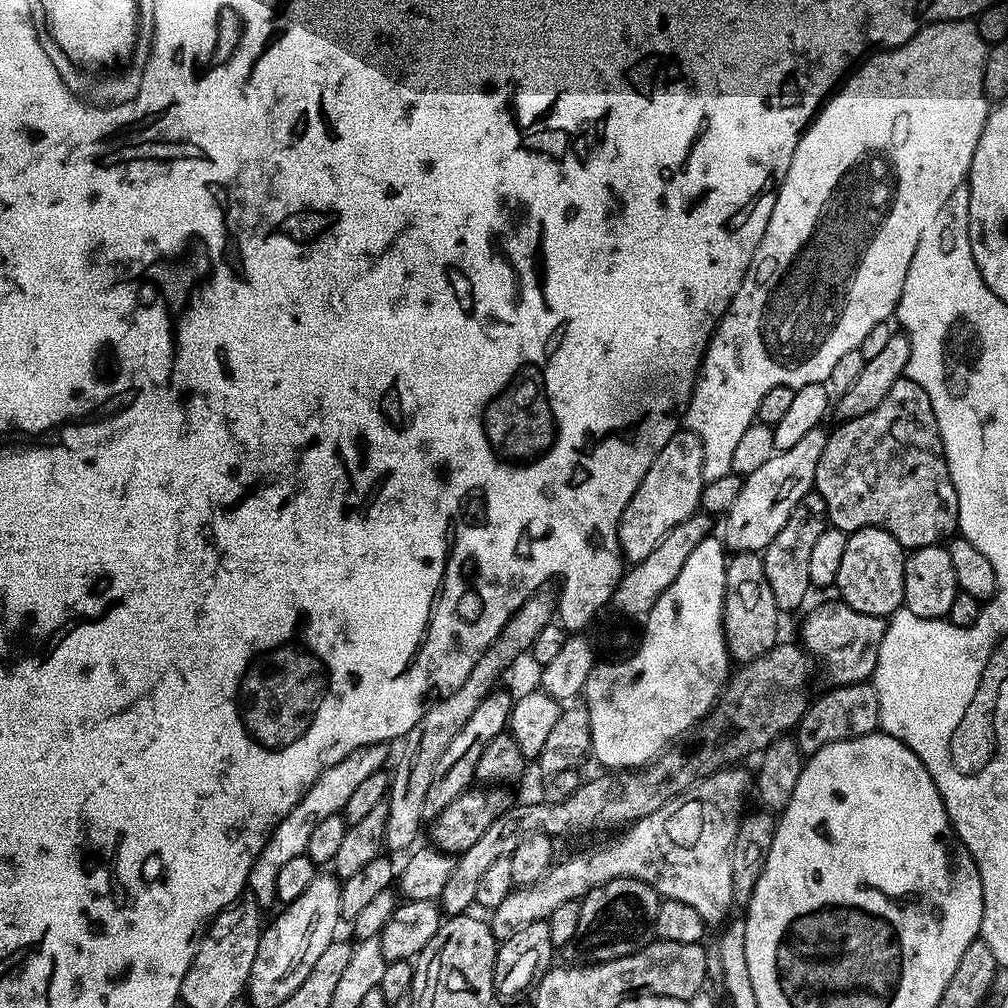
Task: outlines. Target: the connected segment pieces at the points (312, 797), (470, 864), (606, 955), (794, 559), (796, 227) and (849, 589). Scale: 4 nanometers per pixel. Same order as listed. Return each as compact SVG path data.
M371 744L354 750L349 756L342 758L342 762L330 766L330 770L322 773L314 782L314 786L306 790L298 806L294 806L294 810L290 810L290 814L276 827L268 837L268 841L264 843L264 849L252 863L252 869L248 875L247 891L256 899L257 904L267 906L267 904L277 903L278 870L282 870L282 866L290 862L290 858L298 858L307 853L310 834L314 826L318 826L322 818L330 818L343 813L346 801L349 800L350 794L354 794L358 782L363 782L365 778L370 778L370 774L381 771L385 767L388 750L390 750L388 744Z
M778 642L766 654L758 658L741 663L740 668L731 673L730 679L720 693L720 699L716 701L716 707L700 721L691 737L692 745L689 748L681 746L669 747L661 756L656 757L651 764L645 764L643 768L635 770L616 770L611 774L600 774L593 780L585 779L579 788L573 788L563 798L553 799L553 804L547 804L544 800L536 800L533 804L516 804L505 808L504 813L494 818L490 826L486 826L486 834L474 842L466 851L459 853L454 870L443 887L438 901L443 915L451 918L462 916L469 911L468 907L476 904L478 894L478 882L486 874L486 869L494 866L498 858L511 856L512 852L528 836L534 833L559 838L567 832L592 832L595 828L616 828L619 824L631 826L636 821L662 810L666 802L670 802L678 794L682 794L690 786L694 786L702 778L719 772L720 769L735 765L743 756L759 753L775 740L781 739L785 734L791 733L799 724L804 712L810 703L808 696L808 683L812 680L813 657L804 651L799 643L784 644Z
M614 878L590 888L580 901L578 930L562 949L565 961L573 965L601 964L626 954L634 954L651 944L661 897L646 882L634 878Z
M813 490L801 498L798 506L794 506L794 514L790 514L786 526L782 526L774 542L764 548L766 582L770 582L770 594L774 594L774 602L781 613L787 614L802 607L810 593L810 549L826 527L829 527L826 502L822 494Z
M971 19L938 20L934 24L925 24L923 28L917 31L916 36L907 40L901 48L889 48L869 55L861 63L860 67L855 69L839 85L838 91L827 97L826 103L812 117L811 124L800 135L800 141L794 150L794 158L790 158L790 170L786 170L786 178L780 183L780 189L774 202L774 210L770 214L770 222L766 222L766 234L762 234L762 242L758 242L758 250L754 250L754 258L742 278L742 286L738 286L738 294L734 294L730 306L724 312L723 318L721 318L720 323L716 326L716 331L712 334L712 341L708 343L708 349L704 352L704 362L700 365L700 374L696 378L695 386L692 388L692 397L688 403L688 408L684 411L683 423L686 425L687 431L698 434L698 438L702 442L702 478L704 481L722 478L726 474L733 472L734 449L738 446L739 440L742 439L742 433L756 420L758 402L762 402L762 397L769 390L774 390L774 386L786 386L795 390L807 384L825 383L830 378L830 370L834 370L836 363L850 350L859 348L862 338L866 338L866 334L870 334L870 330L874 330L874 326L893 319L896 304L900 301L900 295L902 294L902 286L906 282L906 270L910 270L910 258L914 258L914 250L918 250L918 238L922 238L922 230L926 230L926 226L930 226L930 222L934 222L934 217L938 215L938 210L942 210L946 198L950 198L950 194L954 194L954 190L958 190L967 181L968 171L974 158L974 150L978 146L978 138L982 138L982 130L986 126L990 111L990 101L987 94L984 93L984 67L988 61L988 50L989 45L985 44L984 39L980 37L980 31L977 30L975 23Z
M863 528L849 535L834 585L839 599L862 614L888 618L904 603L906 549L881 528Z

